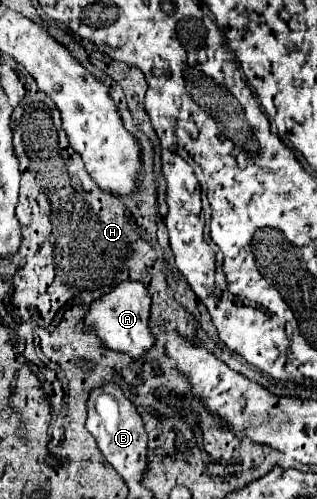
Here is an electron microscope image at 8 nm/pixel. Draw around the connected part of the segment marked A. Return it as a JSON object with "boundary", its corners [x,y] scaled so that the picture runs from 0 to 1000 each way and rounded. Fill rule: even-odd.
{"boundary":[[[394,563],[394,567],[375,567],[350,587],[287,607],[268,647],[300,659],[325,691],[338,691],[344,699],[394,703],[420,715],[438,715],[464,707],[489,687],[489,675],[470,663],[470,619],[476,619],[476,599],[457,575],[426,563]]]}

